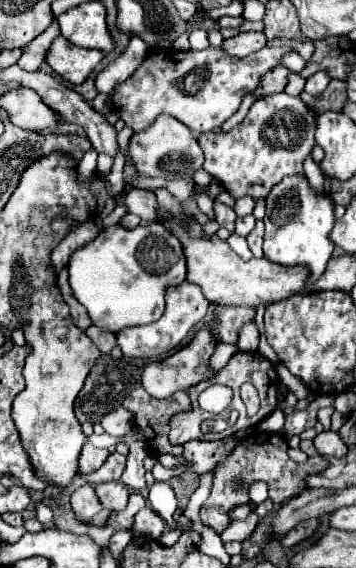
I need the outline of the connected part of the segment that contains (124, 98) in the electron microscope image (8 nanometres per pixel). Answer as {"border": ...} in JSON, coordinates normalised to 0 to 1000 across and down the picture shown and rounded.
{"border":[[[598,81],[525,92],[430,88],[379,130],[323,155],[317,180],[340,211],[379,232],[419,225],[447,201],[480,201],[548,236],[593,232],[666,197],[683,169],[722,155],[728,134],[772,120],[801,92],[812,88],[744,81],[688,102],[643,102],[621,85]]]}

